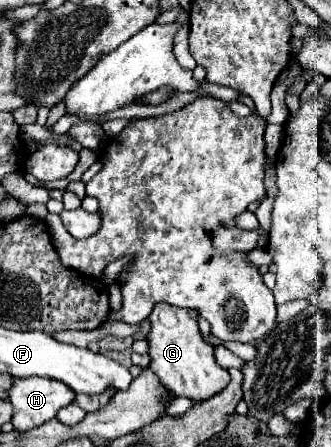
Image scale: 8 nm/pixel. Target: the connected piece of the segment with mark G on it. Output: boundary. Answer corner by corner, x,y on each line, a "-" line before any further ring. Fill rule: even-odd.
159,305
151,313
151,333
149,333
149,369
161,379
161,383
175,397
189,397
193,403
205,401
217,393
221,393
231,377
227,369
223,369
215,355
213,347
201,339
199,333
199,313
191,309
179,309
171,305

